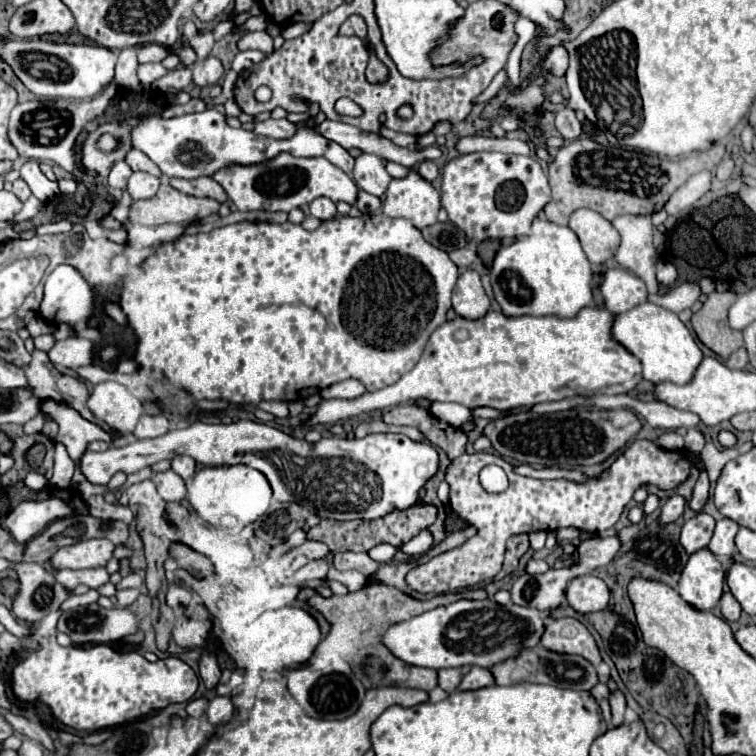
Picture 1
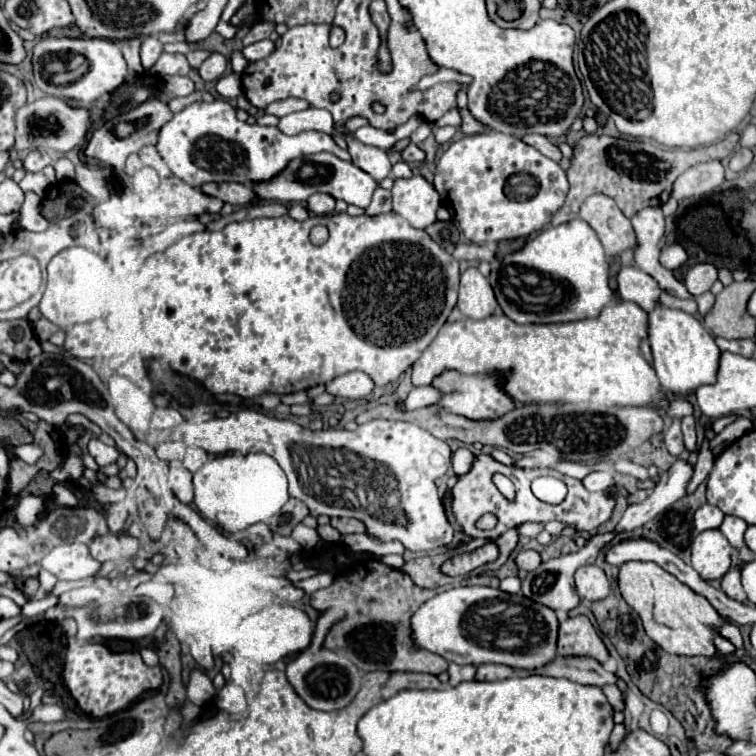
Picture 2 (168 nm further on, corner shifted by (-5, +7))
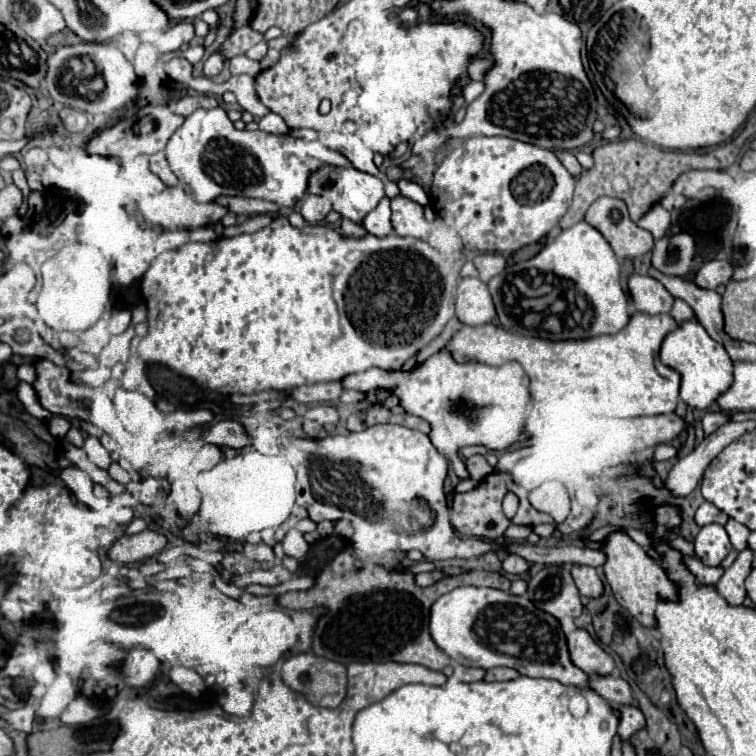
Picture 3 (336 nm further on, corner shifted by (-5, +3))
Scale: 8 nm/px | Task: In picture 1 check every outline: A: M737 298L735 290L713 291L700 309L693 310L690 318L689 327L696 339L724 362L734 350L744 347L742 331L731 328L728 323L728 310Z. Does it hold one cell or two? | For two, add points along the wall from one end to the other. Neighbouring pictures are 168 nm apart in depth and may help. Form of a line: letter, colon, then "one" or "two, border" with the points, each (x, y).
A: one

